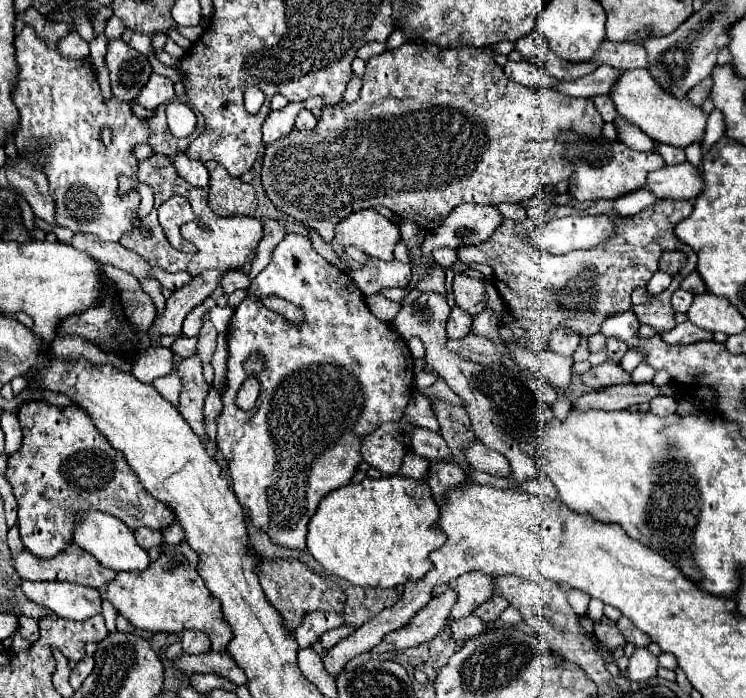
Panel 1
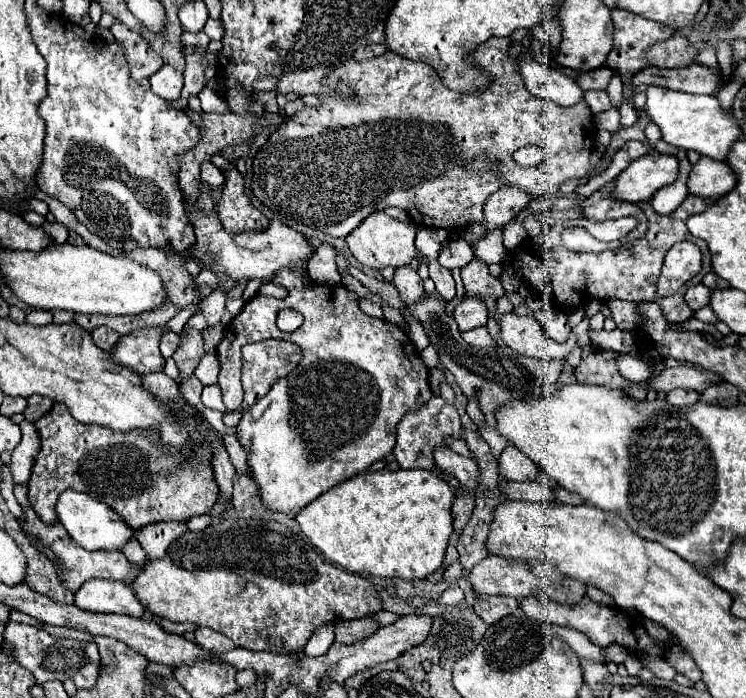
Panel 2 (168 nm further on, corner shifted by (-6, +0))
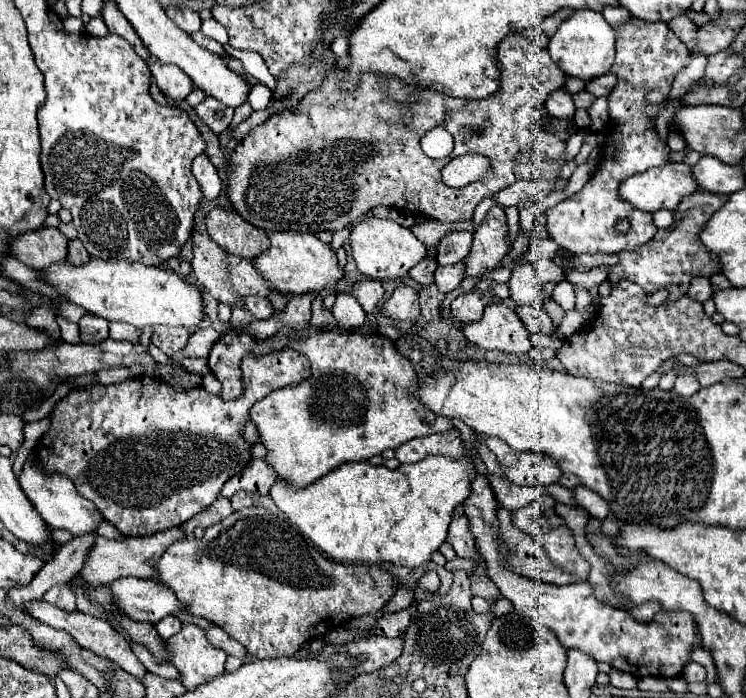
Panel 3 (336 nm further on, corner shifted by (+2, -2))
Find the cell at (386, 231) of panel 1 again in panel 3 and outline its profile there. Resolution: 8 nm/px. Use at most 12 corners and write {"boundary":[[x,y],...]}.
{"boundary":[[392,220],[352,228],[358,270],[376,280],[406,278],[426,246]]}

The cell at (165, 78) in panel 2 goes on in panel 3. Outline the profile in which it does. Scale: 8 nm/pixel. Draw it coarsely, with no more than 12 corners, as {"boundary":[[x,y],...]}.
{"boundary":[[150,62],[158,88],[180,102],[194,88],[178,66]]}

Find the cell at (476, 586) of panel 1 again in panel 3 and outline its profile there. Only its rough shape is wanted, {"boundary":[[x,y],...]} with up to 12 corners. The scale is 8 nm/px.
{"boundary":[[498,508],[500,536],[510,550],[510,568],[550,584],[574,584],[532,536]]}

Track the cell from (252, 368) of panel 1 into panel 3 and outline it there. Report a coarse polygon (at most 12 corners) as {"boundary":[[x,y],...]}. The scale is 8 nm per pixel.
{"boundary":[[244,358],[230,402],[136,376],[72,390],[36,448],[124,536],[206,510],[250,408],[310,378]]}

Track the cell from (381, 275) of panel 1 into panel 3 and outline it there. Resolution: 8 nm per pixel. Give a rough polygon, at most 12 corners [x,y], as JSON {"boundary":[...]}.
{"boundary":[[398,286],[382,314],[414,324],[420,318],[418,292]]}

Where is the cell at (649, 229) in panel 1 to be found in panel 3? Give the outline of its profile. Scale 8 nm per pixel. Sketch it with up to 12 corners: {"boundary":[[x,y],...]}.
{"boundary":[[698,190],[674,224],[646,246],[620,254],[608,280],[668,286],[686,296],[694,276],[720,272],[700,230],[728,198]]}

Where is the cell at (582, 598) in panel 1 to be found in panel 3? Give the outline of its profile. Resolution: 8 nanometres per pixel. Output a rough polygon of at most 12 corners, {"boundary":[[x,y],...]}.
{"boundary":[[484,476],[464,514],[516,612],[636,678],[676,678],[702,648],[688,612],[638,622],[588,582],[554,586],[506,566]]}

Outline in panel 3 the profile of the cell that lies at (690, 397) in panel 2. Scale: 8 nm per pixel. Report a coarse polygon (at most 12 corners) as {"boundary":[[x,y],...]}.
{"boundary":[[692,370],[678,374],[674,392],[684,398],[698,392],[696,376]]}

